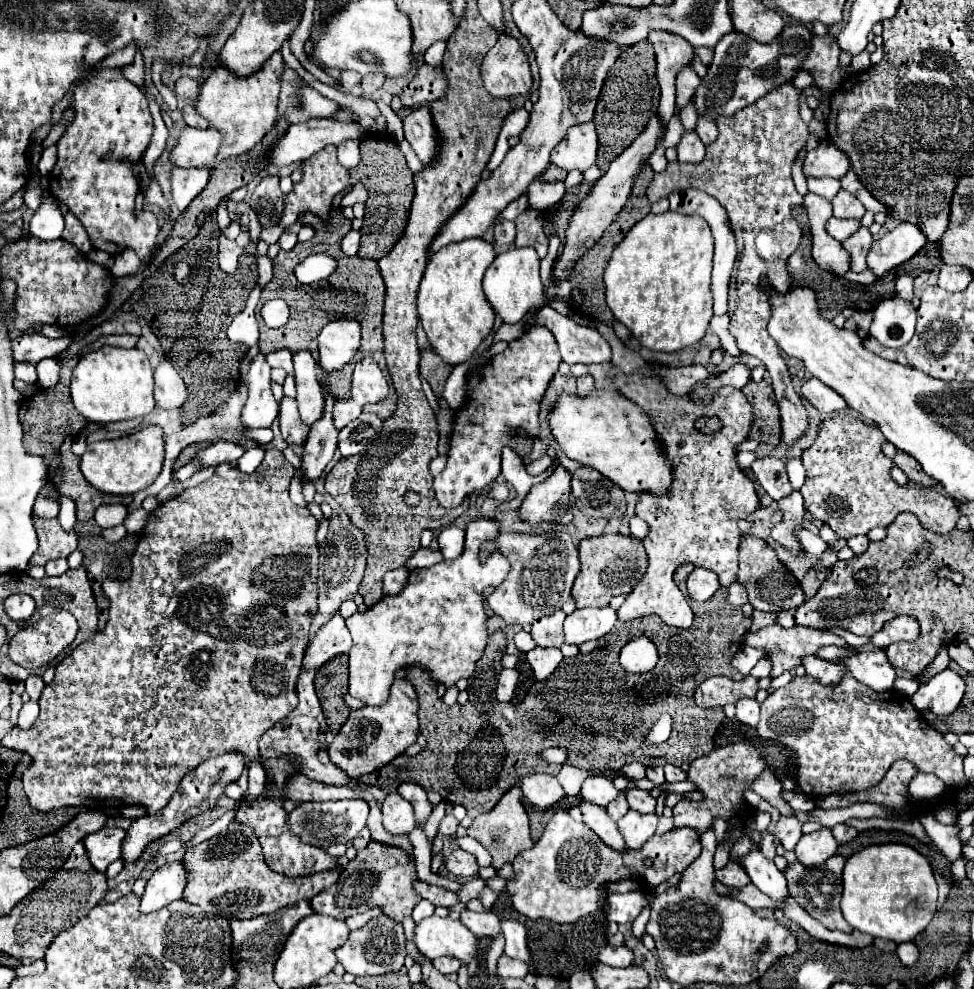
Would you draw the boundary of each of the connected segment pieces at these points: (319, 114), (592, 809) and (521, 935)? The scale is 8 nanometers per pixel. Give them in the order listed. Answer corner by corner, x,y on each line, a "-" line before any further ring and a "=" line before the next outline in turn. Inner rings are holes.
305,86
301,90
301,102
303,102
305,114
309,114
311,118
331,118
335,114
335,110
337,110
337,104
333,100
323,98
311,86
=
581,802
579,808
583,812
583,822
603,840
603,844
607,844
611,848
617,848
617,852
625,852
627,850
625,840
623,840
623,836
617,830
617,824
607,816
605,808
595,806
591,802
=
503,920
503,936
505,936
505,954
511,958
531,962
531,952
527,948
527,932
525,926
517,920

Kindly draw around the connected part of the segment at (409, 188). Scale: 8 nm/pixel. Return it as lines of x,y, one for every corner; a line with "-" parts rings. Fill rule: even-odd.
369,134
361,144
361,162
349,170
351,178
357,178
369,188
369,200
365,202
365,218
361,228
361,248
359,256
379,260
383,258
395,242
401,238
405,230
405,222
409,218
409,206
415,194
413,188
413,172
407,166
405,156
397,148
395,140
383,140
377,134

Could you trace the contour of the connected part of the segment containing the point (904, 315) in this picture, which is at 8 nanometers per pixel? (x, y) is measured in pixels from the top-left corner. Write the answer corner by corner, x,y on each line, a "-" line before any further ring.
895,296
877,304
869,334
889,348
905,346
915,332
917,310
911,302

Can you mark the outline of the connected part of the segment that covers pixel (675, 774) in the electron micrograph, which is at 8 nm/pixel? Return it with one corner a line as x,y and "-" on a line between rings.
673,764
665,766
665,780
667,782
681,782
681,780
685,780
685,776
687,774
679,766
673,766

